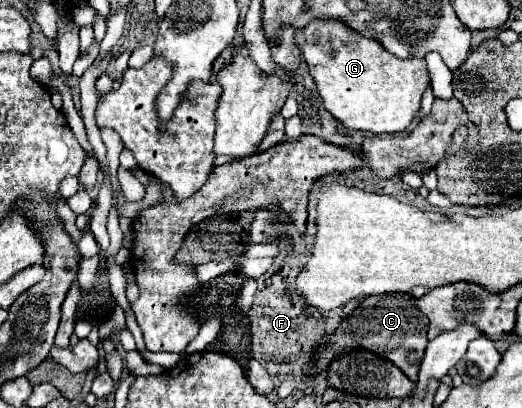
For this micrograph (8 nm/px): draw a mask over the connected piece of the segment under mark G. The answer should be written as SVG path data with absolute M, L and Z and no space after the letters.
M312 19L296 31L296 45L314 77L324 107L350 129L370 133L398 133L408 127L420 109L420 99L428 87L424 59L398 59L382 43L352 29L342 19Z

